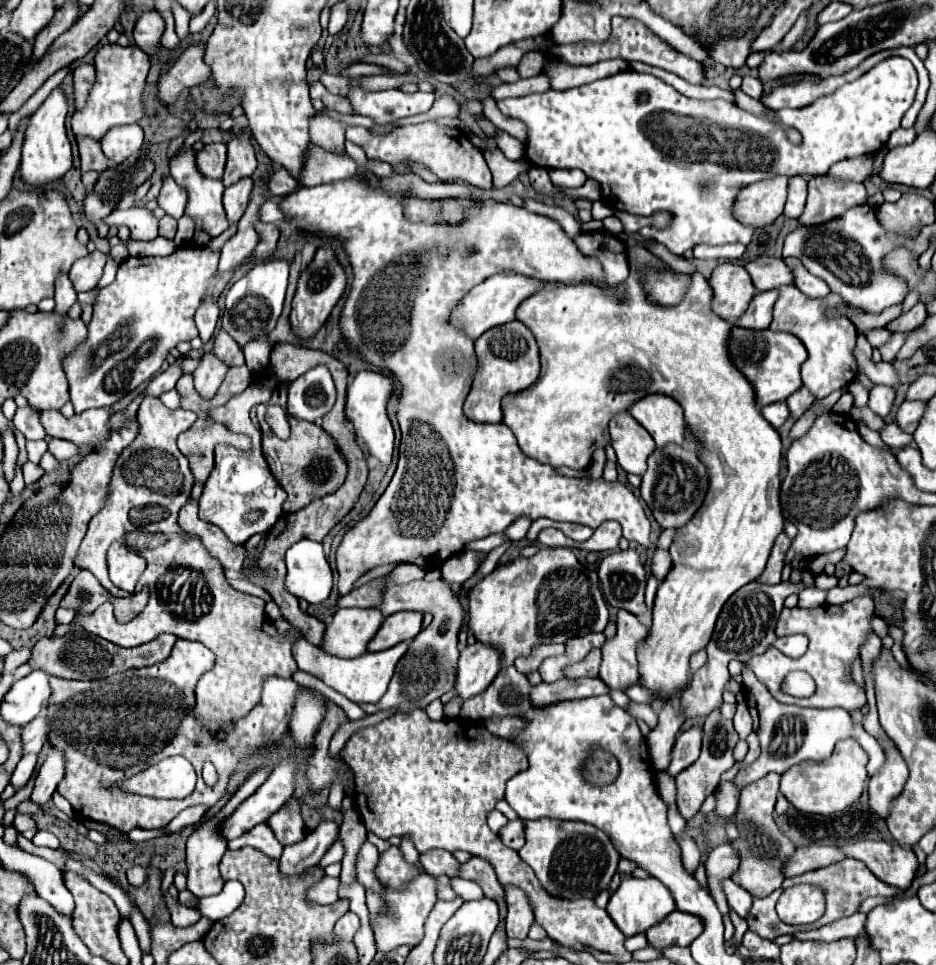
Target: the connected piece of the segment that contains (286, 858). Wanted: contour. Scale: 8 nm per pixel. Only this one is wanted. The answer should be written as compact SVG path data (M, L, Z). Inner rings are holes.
M321 822L311 834L307 834L305 840L291 844L283 850L279 858L281 876L293 876L303 872L305 868L315 866L335 838L337 838L337 824Z

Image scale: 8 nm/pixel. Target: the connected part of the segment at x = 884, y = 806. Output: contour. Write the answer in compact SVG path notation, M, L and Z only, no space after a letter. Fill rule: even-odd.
M893 742L883 744L883 752L885 762L869 782L869 804L881 818L887 818L891 800L899 796L899 790L903 790L909 770L899 748Z

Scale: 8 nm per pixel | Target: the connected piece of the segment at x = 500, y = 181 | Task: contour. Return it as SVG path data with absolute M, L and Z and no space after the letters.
M501 150L485 152L485 160L487 160L489 168L491 168L491 174L493 174L493 188L495 188L495 190L505 188L505 186L511 184L513 180L517 180L521 172L525 172L525 170L529 168L525 160L519 160L519 162L507 160Z

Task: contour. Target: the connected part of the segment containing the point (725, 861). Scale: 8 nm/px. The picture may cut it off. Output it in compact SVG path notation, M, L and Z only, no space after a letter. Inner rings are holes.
M721 844L721 846L713 848L705 860L707 882L709 882L709 888L711 888L711 894L717 902L717 906L723 914L729 912L727 898L723 894L723 880L731 878L731 874L737 870L737 866L739 866L739 856L729 844Z

